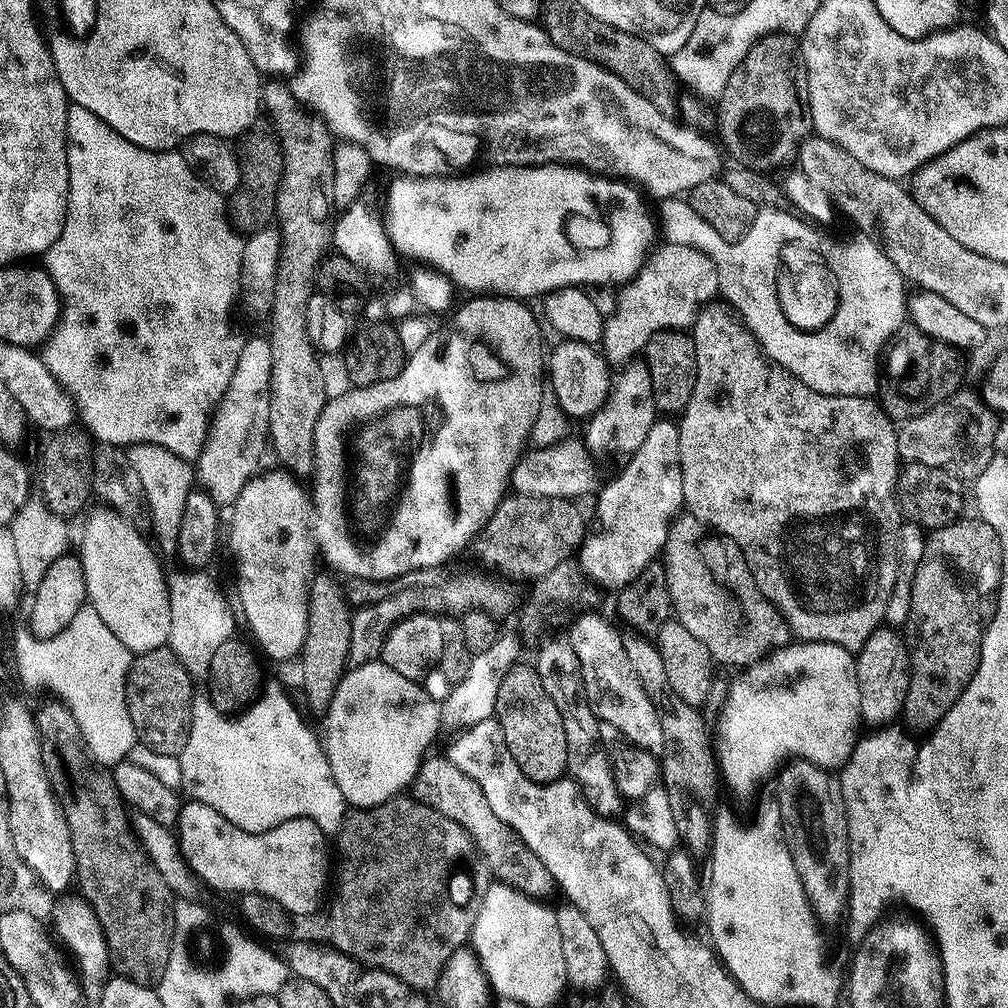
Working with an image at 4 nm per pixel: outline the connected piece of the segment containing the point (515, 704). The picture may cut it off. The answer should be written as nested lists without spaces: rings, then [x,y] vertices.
[[[520,662],[508,671],[506,678],[502,678],[502,686],[498,686],[495,719],[500,721],[514,762],[518,762],[529,778],[547,782],[561,779],[567,773],[566,730],[562,730],[562,714],[558,714],[554,698],[546,694],[546,686],[542,686],[542,678],[538,678],[535,667],[528,665],[527,668],[524,662]]]

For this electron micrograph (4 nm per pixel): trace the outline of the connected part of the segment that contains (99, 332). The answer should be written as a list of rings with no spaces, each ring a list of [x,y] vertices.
[[[69,107],[68,110],[68,217],[62,226],[62,234],[54,246],[50,246],[42,257],[42,267],[56,284],[62,301],[62,311],[56,321],[56,329],[48,337],[42,348],[44,365],[54,374],[60,385],[72,395],[79,417],[85,420],[87,431],[104,446],[131,446],[153,444],[166,446],[178,458],[195,461],[203,450],[208,437],[210,417],[226,386],[238,366],[238,356],[242,354],[245,337],[232,332],[232,303],[237,303],[240,294],[240,271],[244,240],[241,233],[233,229],[229,218],[226,200],[221,193],[201,180],[179,151],[151,152],[145,148],[126,142],[113,128],[106,126],[102,118],[90,114],[90,110]]]

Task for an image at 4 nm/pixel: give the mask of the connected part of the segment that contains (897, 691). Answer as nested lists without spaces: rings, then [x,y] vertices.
[[[881,626],[866,638],[854,656],[858,694],[860,695],[860,719],[868,726],[888,726],[904,711],[904,696],[908,692],[910,653],[903,635],[892,628]]]

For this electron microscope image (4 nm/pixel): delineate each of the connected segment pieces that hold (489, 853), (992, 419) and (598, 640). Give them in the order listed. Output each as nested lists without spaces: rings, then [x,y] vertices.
[[[446,758],[423,761],[416,779],[410,785],[410,795],[412,799],[438,810],[438,814],[446,814],[446,818],[458,822],[458,826],[470,834],[488,863],[491,875],[499,883],[509,884],[511,888],[537,898],[548,898],[551,892],[557,891],[550,870],[542,866],[542,858],[538,858],[538,854],[534,854],[534,850],[530,850],[530,846],[526,846],[526,842],[522,842],[522,838],[518,838],[518,834],[510,830],[510,826],[506,826],[498,814],[494,814],[494,810],[490,810],[490,802],[486,802],[486,794],[482,794],[478,782],[474,782],[474,778],[466,778],[466,774],[462,774],[462,770],[458,770],[458,766]]]
[[[979,399],[976,400],[968,400],[965,404],[938,404],[903,421],[896,433],[901,461],[937,468],[964,482],[975,481],[994,455],[998,423],[997,413]]]
[[[592,612],[574,620],[571,621],[572,629],[566,633],[566,639],[578,660],[580,681],[584,683],[584,693],[596,719],[601,725],[608,727],[609,724],[617,728],[635,747],[653,754],[663,753],[662,722],[658,722],[658,714],[646,690],[642,690],[642,682],[638,682],[630,666],[630,658],[626,658],[621,633],[616,632],[614,625],[607,624],[602,617]]]

